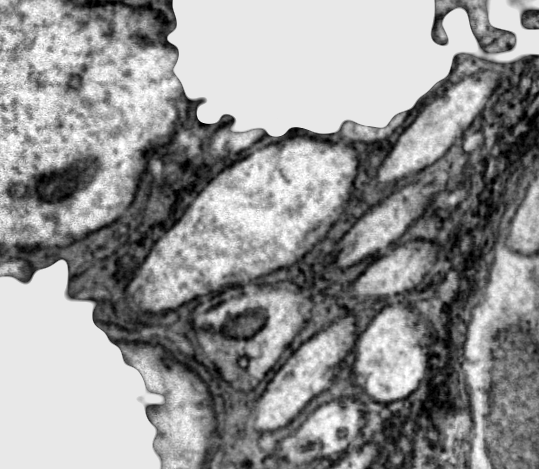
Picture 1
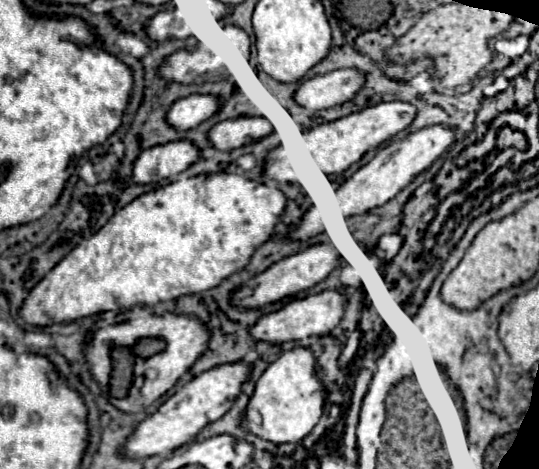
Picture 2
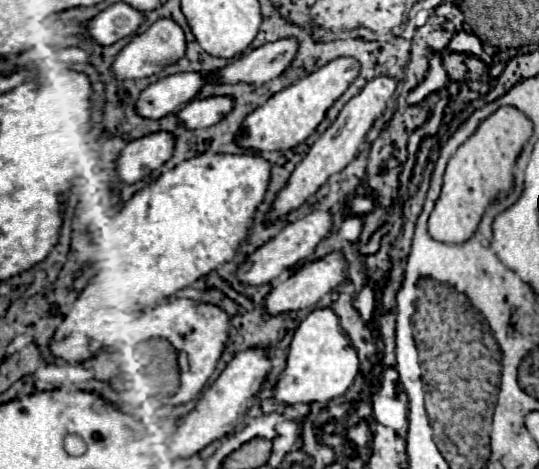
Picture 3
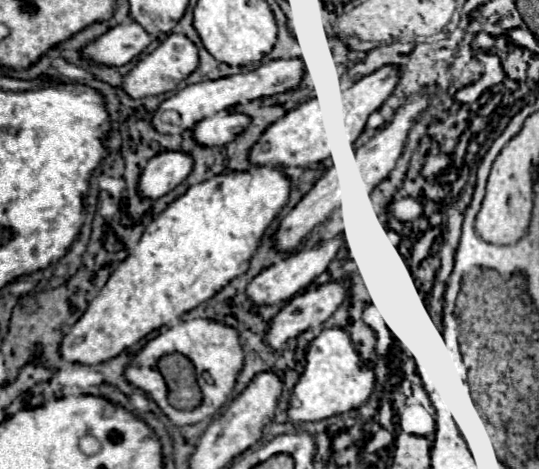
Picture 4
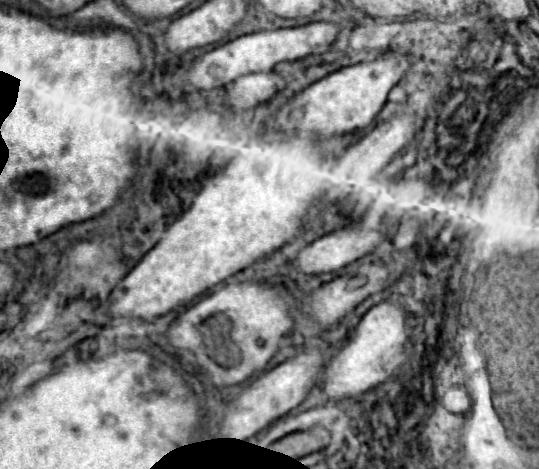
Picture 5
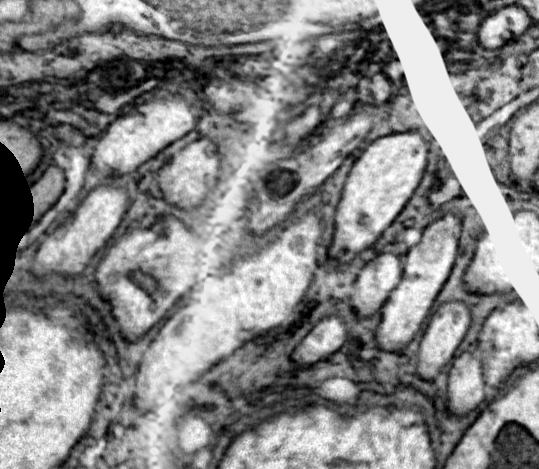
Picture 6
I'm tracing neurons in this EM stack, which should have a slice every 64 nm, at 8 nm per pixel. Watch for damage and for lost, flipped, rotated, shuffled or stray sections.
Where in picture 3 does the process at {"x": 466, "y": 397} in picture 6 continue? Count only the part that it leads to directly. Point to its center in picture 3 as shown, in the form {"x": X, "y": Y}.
{"x": 120, "y": 20}

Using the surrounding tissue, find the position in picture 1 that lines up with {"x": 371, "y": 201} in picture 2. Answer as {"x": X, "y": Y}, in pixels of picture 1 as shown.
{"x": 421, "y": 162}

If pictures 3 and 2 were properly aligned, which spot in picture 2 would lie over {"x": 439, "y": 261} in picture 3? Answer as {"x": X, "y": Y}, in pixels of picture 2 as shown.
{"x": 439, "y": 325}

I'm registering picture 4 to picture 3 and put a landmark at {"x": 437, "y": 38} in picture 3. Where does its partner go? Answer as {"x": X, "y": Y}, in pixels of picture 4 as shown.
{"x": 495, "y": 36}

